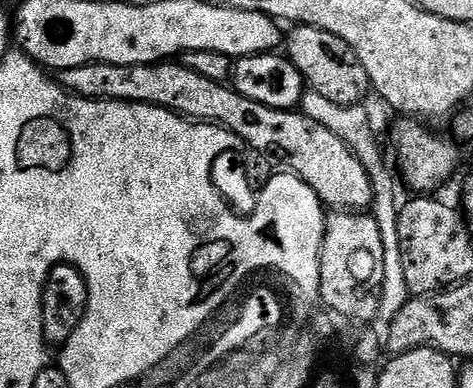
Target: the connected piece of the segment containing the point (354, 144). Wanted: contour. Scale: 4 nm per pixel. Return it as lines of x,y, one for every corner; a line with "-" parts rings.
305,91
300,105
300,112
308,119
320,123
324,128
330,128
330,132
338,136
348,145
349,150
365,168
366,174
370,176
372,190
372,204
370,213
375,222
379,225
382,235
383,246
383,284
380,287
379,312
377,317
384,322
391,321
405,307
412,296
406,285
406,276
403,275
401,256
401,241
398,237
397,216
399,214
398,201
396,202
396,181
395,175
391,174
386,166
382,148
374,134
370,122
370,114
367,105
344,106
333,104
326,96
321,96
312,91

